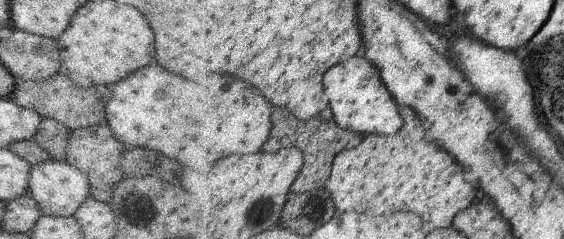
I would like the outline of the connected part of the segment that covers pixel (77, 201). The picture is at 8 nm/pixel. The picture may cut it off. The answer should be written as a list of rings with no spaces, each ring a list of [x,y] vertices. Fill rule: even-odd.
[[[49,159],[32,166],[28,181],[28,193],[35,198],[43,216],[73,216],[90,196],[87,174],[71,167],[67,162]]]

